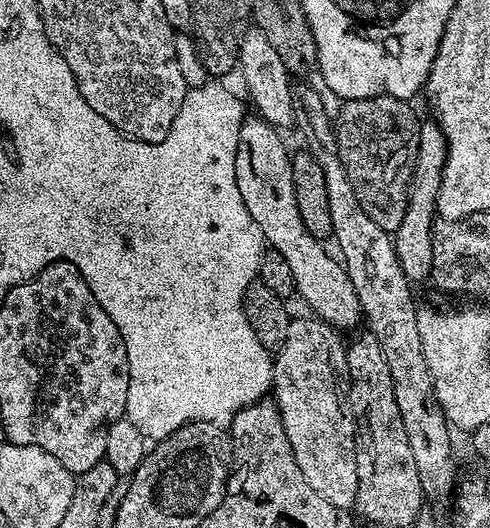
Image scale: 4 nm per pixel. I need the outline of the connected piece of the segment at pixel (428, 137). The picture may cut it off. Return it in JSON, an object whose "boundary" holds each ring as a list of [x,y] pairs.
{"boundary":[[[425,121],[420,128],[416,166],[412,168],[412,182],[409,184],[408,203],[402,224],[394,233],[396,255],[402,272],[409,283],[417,284],[432,272],[432,226],[438,220],[436,201],[444,175],[444,165],[448,159],[448,142],[435,121]]]}

